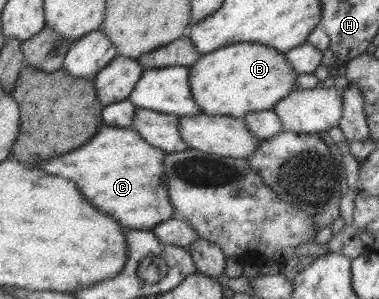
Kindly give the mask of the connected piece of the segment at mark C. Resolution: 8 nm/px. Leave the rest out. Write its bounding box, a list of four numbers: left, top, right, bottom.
[37,125,175,230]

